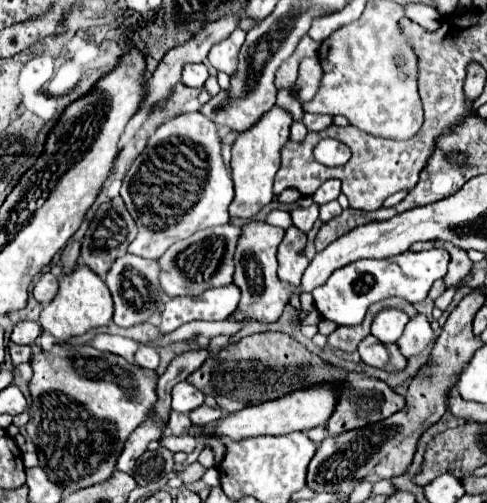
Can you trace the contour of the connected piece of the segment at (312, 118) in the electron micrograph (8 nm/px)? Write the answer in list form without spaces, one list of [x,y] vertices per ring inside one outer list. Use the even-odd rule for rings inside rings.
[[[302,114],[302,122],[308,130],[324,130],[324,126],[332,124],[332,116],[324,116],[324,114]]]

